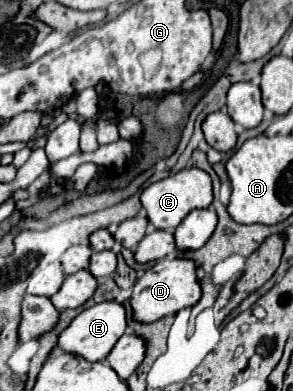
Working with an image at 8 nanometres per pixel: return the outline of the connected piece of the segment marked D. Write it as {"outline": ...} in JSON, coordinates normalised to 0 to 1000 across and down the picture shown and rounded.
{"outline":[[[556,660],[536,665],[454,731],[447,783],[454,813],[474,824],[529,824],[556,808],[604,803],[618,788],[672,777],[686,762],[686,726],[659,665],[638,660]]]}

